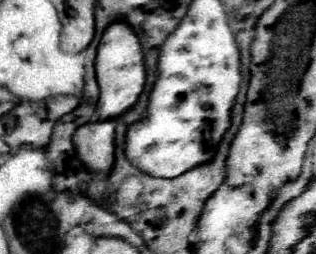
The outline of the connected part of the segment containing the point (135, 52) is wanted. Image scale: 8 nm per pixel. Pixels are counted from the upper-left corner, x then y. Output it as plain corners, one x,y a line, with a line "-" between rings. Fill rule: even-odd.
125,20
111,22
97,46
97,58
95,58
95,74
99,84
99,100
97,100
97,112
101,120
115,118
129,110
145,86
145,66
143,66
143,52
141,42
135,30

